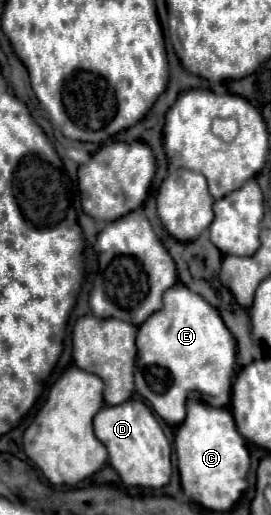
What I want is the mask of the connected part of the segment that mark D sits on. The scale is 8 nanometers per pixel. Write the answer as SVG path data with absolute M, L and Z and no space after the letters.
M127 400L119 406L103 406L93 418L95 436L109 452L109 464L119 472L123 484L161 488L171 478L171 446L153 416L151 408L137 400Z

